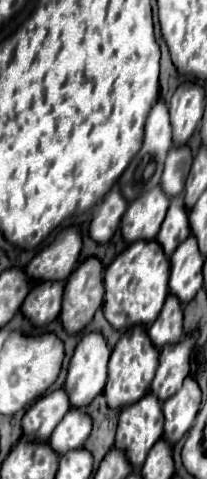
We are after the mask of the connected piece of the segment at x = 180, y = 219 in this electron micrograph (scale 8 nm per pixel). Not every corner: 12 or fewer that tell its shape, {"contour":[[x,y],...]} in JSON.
{"contour":[[183,194],[171,198],[157,242],[171,258],[189,236]]}

